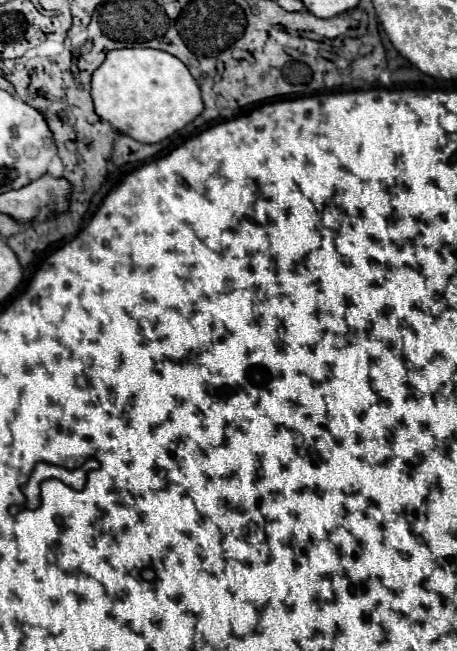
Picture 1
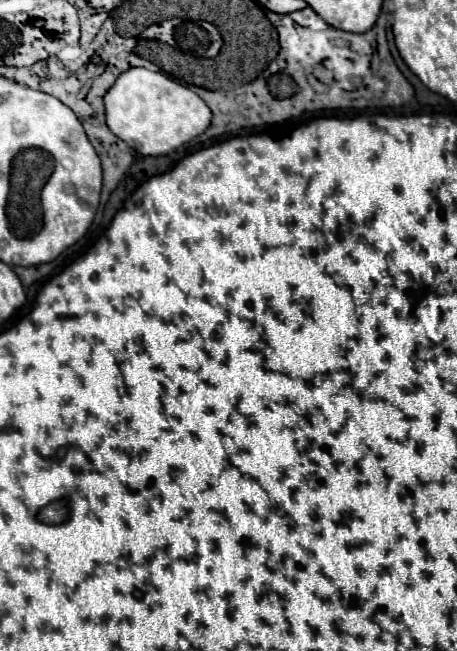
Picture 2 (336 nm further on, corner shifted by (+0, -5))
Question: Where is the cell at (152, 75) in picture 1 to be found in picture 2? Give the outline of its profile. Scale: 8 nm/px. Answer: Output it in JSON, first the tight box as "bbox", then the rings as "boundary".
{"bbox":[104,68,212,156],"boundary":[[[130,68],[122,72],[104,96],[108,128],[142,156],[164,156],[178,146],[202,134],[212,112],[206,102],[168,74],[152,72],[148,68]]]}

